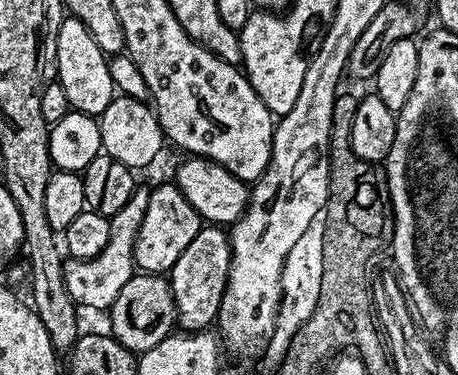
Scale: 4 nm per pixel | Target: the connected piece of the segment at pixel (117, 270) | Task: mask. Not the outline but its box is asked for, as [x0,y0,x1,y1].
[62,186,150,310]

